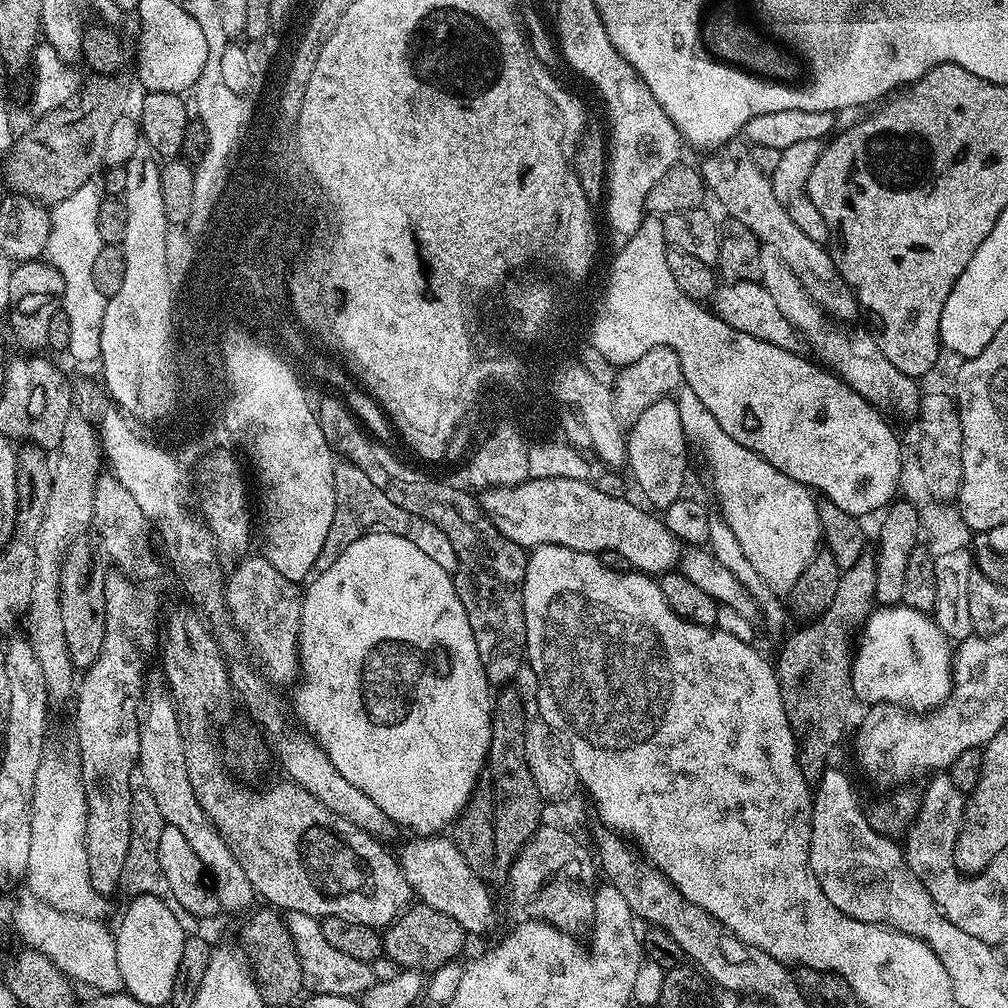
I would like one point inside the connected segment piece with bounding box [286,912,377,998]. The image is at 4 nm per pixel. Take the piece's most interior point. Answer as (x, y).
(325, 970)

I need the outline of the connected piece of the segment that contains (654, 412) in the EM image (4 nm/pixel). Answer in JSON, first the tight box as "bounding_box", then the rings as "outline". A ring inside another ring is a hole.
{"bounding_box":[627,398,690,510],"outline":[[[669,398],[654,402],[654,406],[642,410],[638,418],[627,429],[628,437],[628,462],[627,471],[632,471],[632,476],[636,479],[636,484],[640,487],[640,492],[653,504],[651,507],[656,510],[668,508],[674,501],[681,499],[684,488],[684,479],[688,476],[688,448],[690,452],[690,441],[684,434],[682,418],[678,414],[678,406],[675,399]]]}

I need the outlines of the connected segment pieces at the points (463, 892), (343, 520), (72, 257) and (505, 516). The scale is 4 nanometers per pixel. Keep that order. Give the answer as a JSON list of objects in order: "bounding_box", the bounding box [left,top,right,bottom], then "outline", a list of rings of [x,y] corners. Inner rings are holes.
[{"bounding_box":[398,834,492,933],"outline":[[[444,834],[417,835],[398,852],[400,869],[412,887],[415,899],[458,922],[465,933],[484,932],[492,924],[492,896],[483,884],[481,873],[475,872],[462,858],[462,850]]]},{"bounding_box":[316,459,458,574],"outline":[[[341,459],[334,466],[334,522],[330,522],[330,534],[326,534],[326,542],[322,545],[322,554],[318,554],[316,572],[326,570],[338,562],[338,554],[350,546],[350,542],[358,542],[358,538],[368,536],[371,532],[382,534],[398,534],[398,538],[406,538],[406,542],[414,542],[422,554],[426,554],[442,570],[455,574],[458,570],[458,554],[454,554],[454,546],[450,546],[450,538],[438,530],[434,522],[426,517],[419,517],[410,510],[402,510],[397,503],[390,502],[374,483],[358,467],[346,459]]]},{"bounding_box":[43,182,105,363],"outline":[[[89,182],[78,187],[70,198],[58,202],[51,209],[52,225],[50,238],[44,247],[43,259],[53,264],[64,279],[62,311],[70,322],[70,342],[67,351],[78,363],[87,360],[95,361],[100,355],[102,338],[102,314],[105,302],[102,290],[94,286],[94,258],[98,258],[105,242],[97,231],[99,204],[102,199],[102,188],[99,183]]]},{"bounding_box":[478,477,682,574],"outline":[[[550,477],[537,479],[527,479],[523,484],[515,484],[512,488],[489,488],[479,497],[478,503],[483,508],[484,513],[488,515],[488,519],[492,521],[492,524],[505,536],[510,538],[510,542],[514,542],[519,548],[525,550],[531,550],[542,546],[543,544],[561,544],[566,546],[570,550],[578,550],[579,552],[591,552],[593,554],[599,554],[606,550],[618,550],[618,554],[622,554],[622,558],[626,558],[626,562],[632,564],[633,569],[645,574],[663,574],[673,571],[680,563],[680,557],[682,555],[682,545],[677,540],[674,534],[670,534],[670,530],[664,525],[663,519],[659,515],[653,514],[651,511],[643,512],[636,504],[631,504],[631,499],[622,497],[611,497],[607,494],[602,494],[597,490],[595,483],[584,481],[574,481],[570,478]]]}]

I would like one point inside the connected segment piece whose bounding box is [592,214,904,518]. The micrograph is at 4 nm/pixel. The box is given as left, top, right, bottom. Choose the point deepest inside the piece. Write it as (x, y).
(811, 425)

